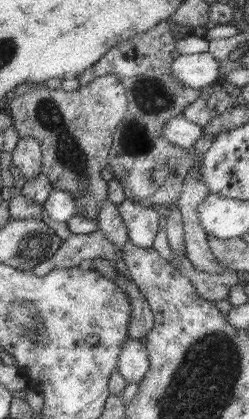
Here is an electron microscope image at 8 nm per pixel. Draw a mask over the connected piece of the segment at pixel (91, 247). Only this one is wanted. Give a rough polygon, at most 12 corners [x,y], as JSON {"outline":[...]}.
{"outline":[[101,230],[71,234],[51,260],[30,272],[79,268],[97,259],[122,261]]}

